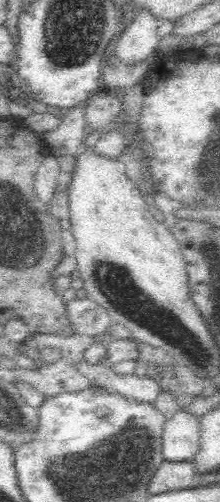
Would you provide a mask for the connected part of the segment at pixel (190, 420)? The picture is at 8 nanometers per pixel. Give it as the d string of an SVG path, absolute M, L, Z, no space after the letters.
M177 412L168 418L161 438L162 456L170 462L189 461L198 448L196 416Z

